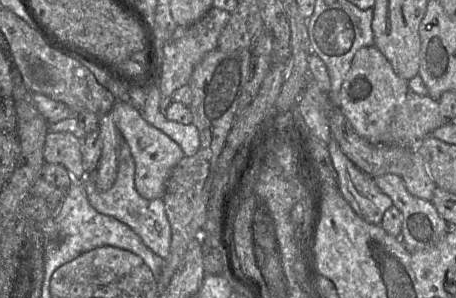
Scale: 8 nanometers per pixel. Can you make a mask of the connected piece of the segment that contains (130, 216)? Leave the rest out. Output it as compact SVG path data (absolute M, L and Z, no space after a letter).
M122 143L118 156L118 170L112 187L107 191L99 191L95 186L95 170L86 174L85 178L77 179L84 183L88 201L99 213L114 217L129 226L150 248L161 258L169 254L171 242L171 227L167 219L162 198L147 200L141 197L135 187L135 162L131 155L129 145Z

